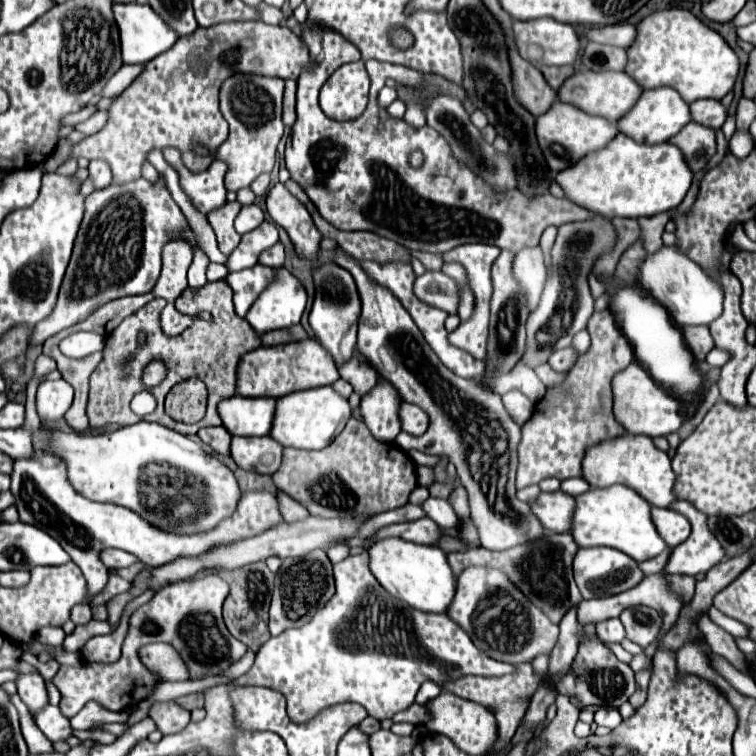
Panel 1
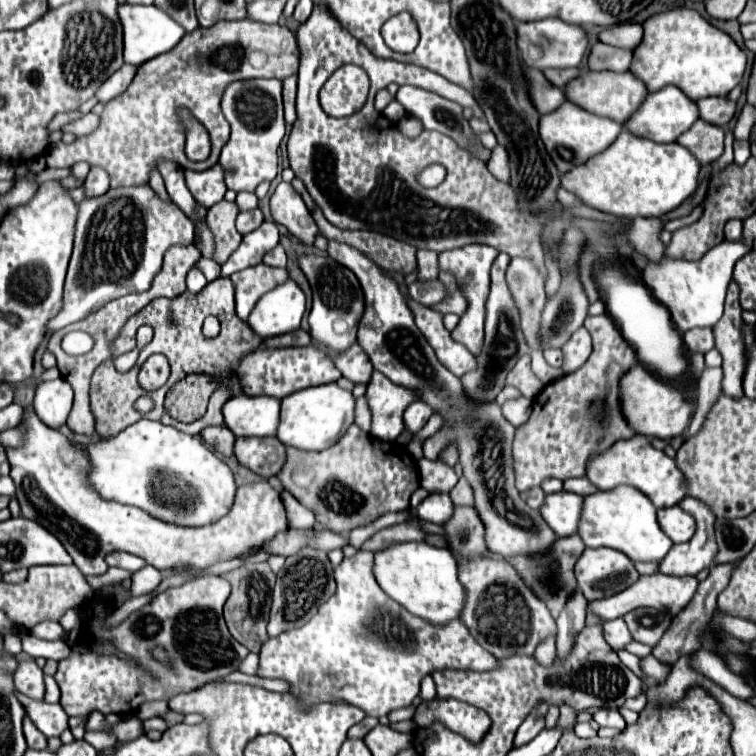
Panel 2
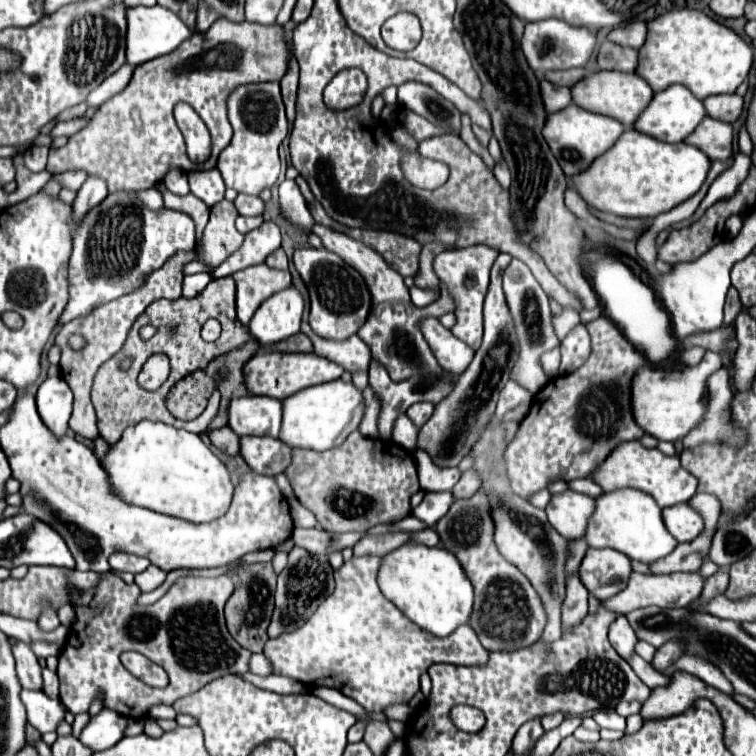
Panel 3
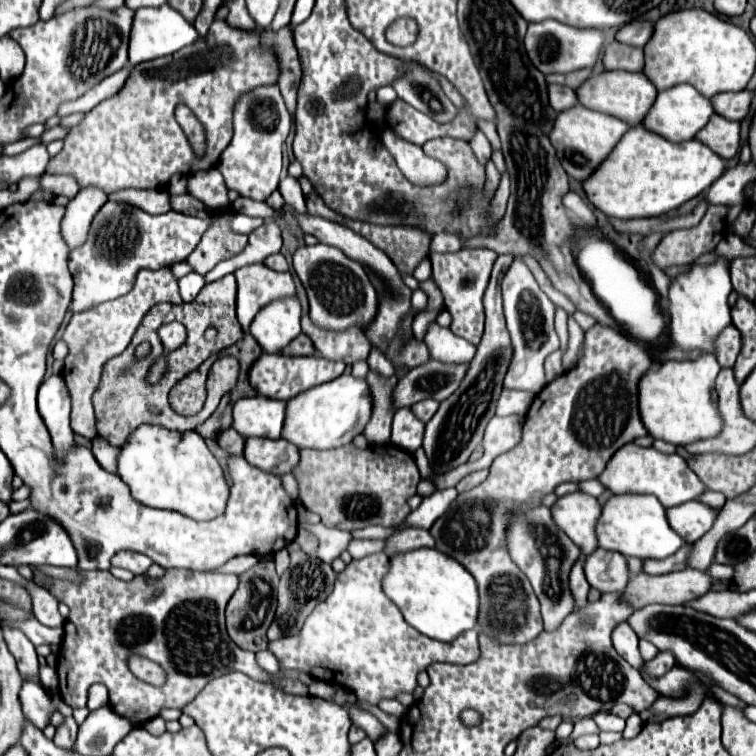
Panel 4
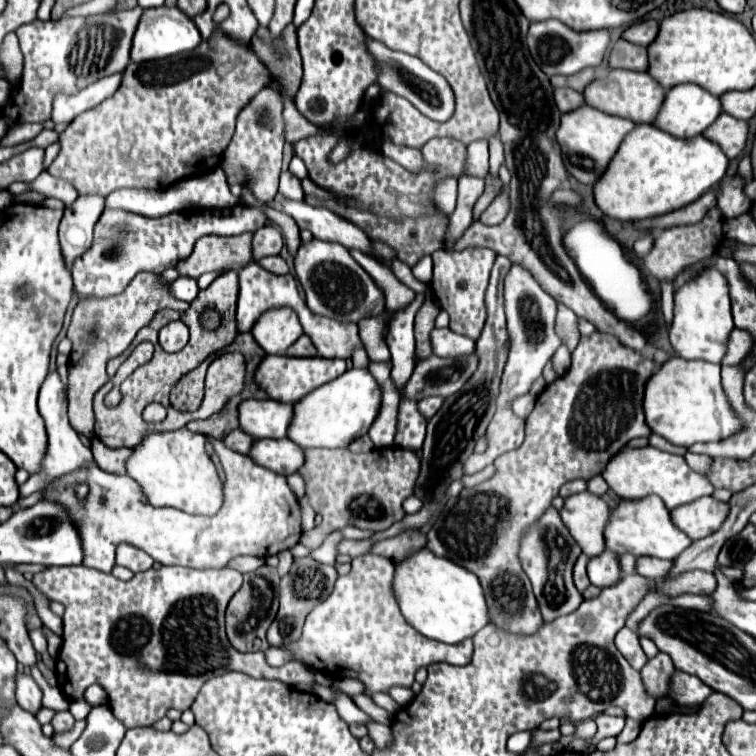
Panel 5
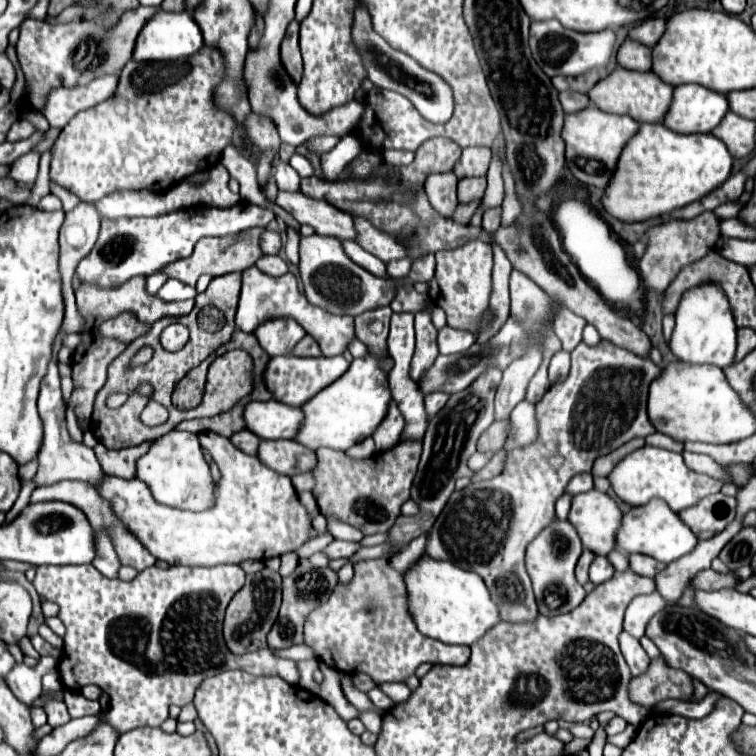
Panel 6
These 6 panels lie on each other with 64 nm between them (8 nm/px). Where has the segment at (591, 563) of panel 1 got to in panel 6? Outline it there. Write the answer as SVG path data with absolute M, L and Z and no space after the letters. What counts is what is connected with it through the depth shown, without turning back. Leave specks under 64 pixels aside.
M596 556L594 562L590 564L590 580L598 586L610 580L610 576L614 576L614 566L610 564L610 560L606 556Z

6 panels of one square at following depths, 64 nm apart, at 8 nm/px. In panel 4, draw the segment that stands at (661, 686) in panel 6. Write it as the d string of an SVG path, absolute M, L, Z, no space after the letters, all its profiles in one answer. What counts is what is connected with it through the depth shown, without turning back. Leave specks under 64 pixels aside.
M658 652L658 656L656 656L654 660L646 662L646 670L648 670L648 674L652 674L652 676L662 676L662 674L666 674L674 664L676 664L676 660L674 660L674 654L672 654L672 652Z

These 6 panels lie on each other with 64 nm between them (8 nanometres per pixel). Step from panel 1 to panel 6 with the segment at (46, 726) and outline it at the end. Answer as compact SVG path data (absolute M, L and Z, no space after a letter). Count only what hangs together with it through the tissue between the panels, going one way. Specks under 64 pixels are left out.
M52 656L40 658L40 662L36 666L18 662L6 676L6 684L10 686L10 690L22 704L32 706L32 702L36 698L40 698L40 694L42 694L42 682L40 682L42 676L46 672L56 672L56 666L58 666L58 662Z

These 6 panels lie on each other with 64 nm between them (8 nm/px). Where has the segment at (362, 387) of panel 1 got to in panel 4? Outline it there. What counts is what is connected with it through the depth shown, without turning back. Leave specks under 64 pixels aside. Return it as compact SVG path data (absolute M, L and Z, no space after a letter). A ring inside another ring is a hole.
M302 314L302 332L312 340L316 352L326 360L340 360L348 366L366 360L370 354L370 342L362 330L348 328L344 332L328 332L312 324L308 314ZM360 332L360 334L358 334Z

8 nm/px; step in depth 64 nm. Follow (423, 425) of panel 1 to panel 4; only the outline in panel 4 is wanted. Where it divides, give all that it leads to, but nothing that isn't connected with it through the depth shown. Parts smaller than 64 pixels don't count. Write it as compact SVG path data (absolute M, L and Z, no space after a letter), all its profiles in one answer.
M422 400L422 402L414 404L410 410L412 410L412 414L414 414L418 420L428 422L428 420L434 416L434 412L438 410L438 402L436 402L436 400Z

